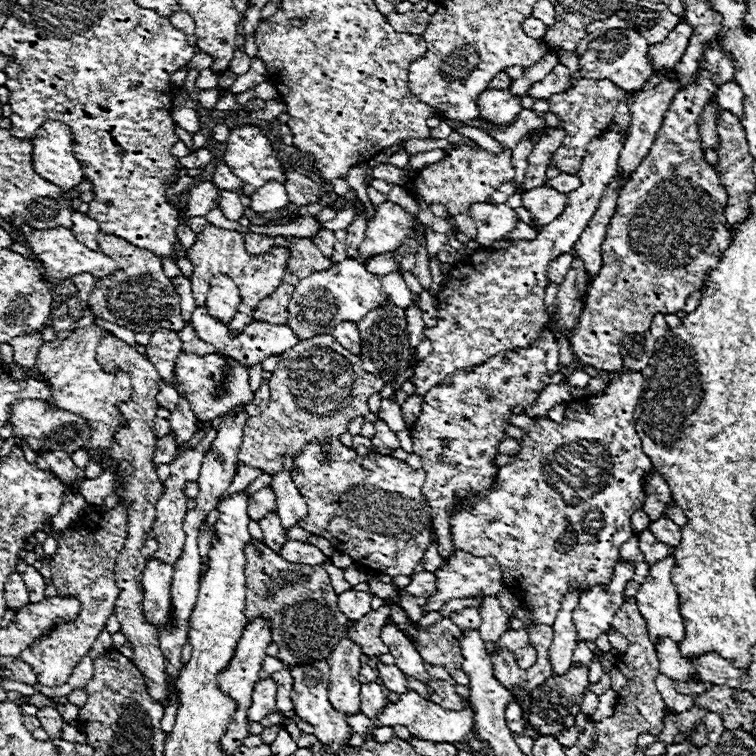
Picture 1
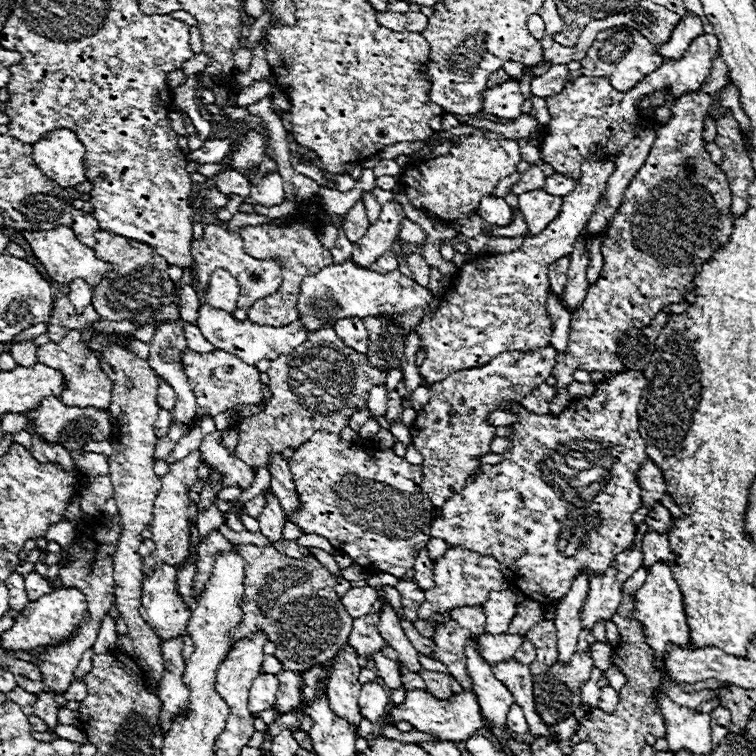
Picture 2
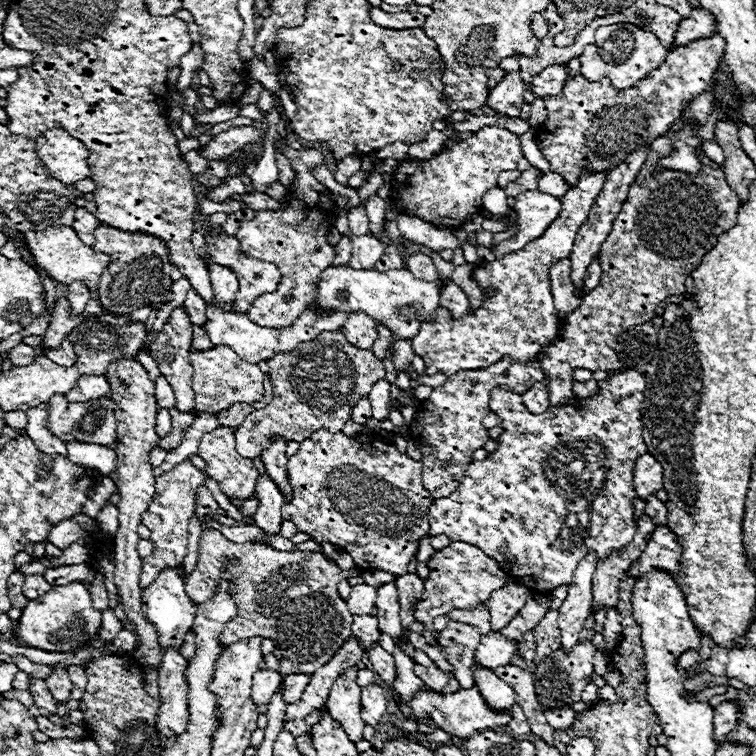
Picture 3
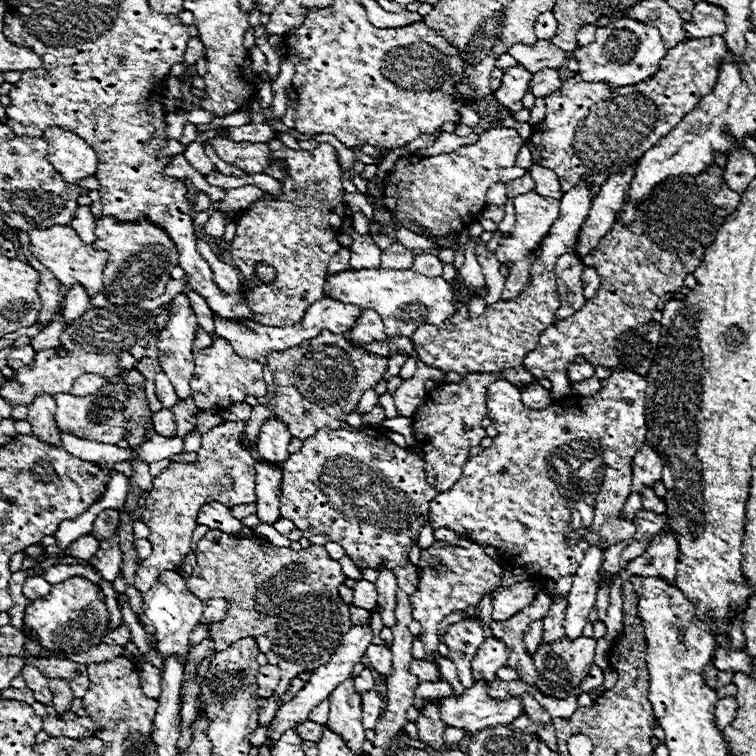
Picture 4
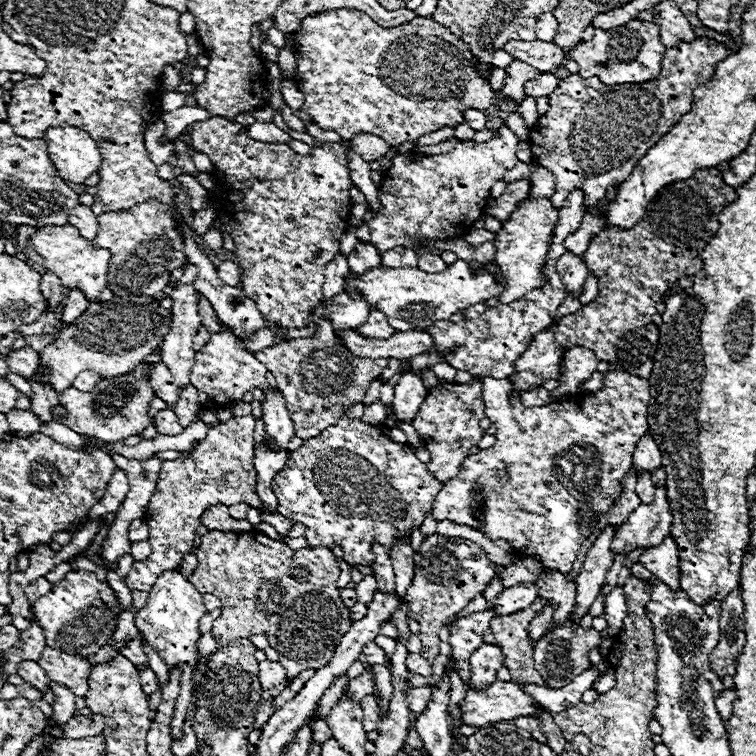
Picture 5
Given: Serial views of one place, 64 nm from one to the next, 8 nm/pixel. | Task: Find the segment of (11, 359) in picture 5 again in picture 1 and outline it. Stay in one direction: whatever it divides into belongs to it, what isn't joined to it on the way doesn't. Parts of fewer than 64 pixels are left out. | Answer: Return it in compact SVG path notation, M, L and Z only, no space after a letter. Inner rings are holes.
M34 330L34 332L28 332L16 340L10 342L12 348L14 348L14 360L26 368L32 368L34 362L36 362L36 354L40 350L40 346L44 344L42 340L42 330Z

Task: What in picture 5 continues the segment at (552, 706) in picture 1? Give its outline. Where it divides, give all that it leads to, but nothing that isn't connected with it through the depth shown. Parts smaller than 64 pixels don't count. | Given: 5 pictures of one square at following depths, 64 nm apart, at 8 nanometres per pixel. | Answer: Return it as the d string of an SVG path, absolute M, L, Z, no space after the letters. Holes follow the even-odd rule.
M568 618L564 628L556 628L554 632L546 632L546 636L540 638L534 646L534 666L542 674L546 686L554 688L554 690L570 684L578 674L588 670L590 668L588 652L600 644L600 634L596 630L578 628L574 632L570 624L572 624L572 620Z

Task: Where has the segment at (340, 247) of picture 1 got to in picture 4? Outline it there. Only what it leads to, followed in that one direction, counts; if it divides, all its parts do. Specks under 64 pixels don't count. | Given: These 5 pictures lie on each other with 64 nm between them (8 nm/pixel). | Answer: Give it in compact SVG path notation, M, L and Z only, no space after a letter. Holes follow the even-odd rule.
M342 246L336 256L332 256L330 264L328 264L328 272L342 272L342 270L348 270L348 260L350 260L350 248Z

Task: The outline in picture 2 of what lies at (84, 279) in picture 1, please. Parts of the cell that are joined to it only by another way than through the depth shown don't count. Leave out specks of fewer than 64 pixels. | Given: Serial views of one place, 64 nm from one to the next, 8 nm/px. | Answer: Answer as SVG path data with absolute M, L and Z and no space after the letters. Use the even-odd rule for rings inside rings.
M76 278L76 280L70 282L68 298L70 298L70 302L74 304L76 314L82 314L82 310L90 304L90 296L92 296L92 286L90 286L86 280Z

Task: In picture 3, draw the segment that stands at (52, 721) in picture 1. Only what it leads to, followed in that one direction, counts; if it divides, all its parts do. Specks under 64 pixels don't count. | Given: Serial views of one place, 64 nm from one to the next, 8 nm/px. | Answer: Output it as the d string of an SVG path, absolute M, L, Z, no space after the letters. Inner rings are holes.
M30 678L30 682L32 682L30 692L32 692L32 696L34 696L34 704L36 704L36 706L42 710L42 712L40 712L40 716L46 716L46 718L48 718L50 714L56 714L58 704L56 704L54 696L50 694L50 690L46 688L44 680Z

